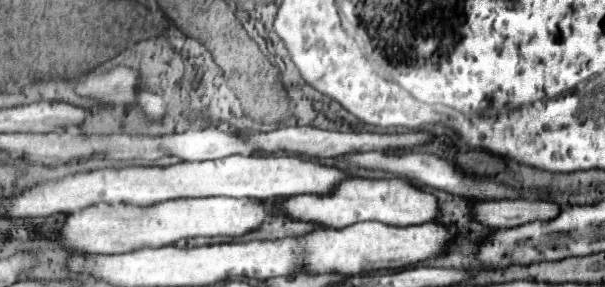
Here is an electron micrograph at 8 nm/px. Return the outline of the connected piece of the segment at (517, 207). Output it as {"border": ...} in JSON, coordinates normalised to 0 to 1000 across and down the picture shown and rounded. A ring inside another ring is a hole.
{"border":[[[807,697],[783,711],[783,760],[813,794],[850,794],[883,767],[912,767],[929,739],[926,711],[902,697]]]}

